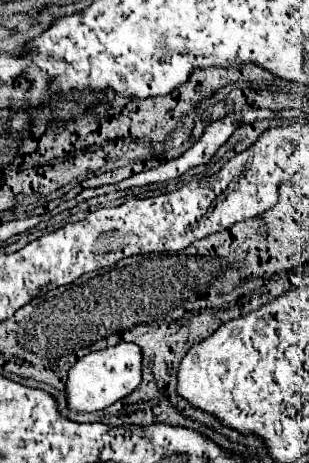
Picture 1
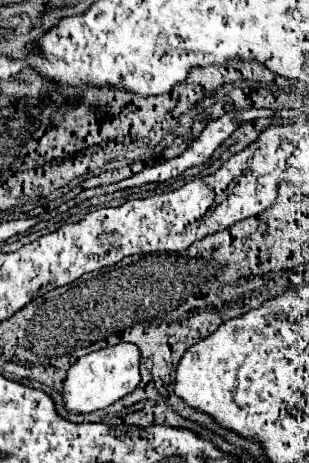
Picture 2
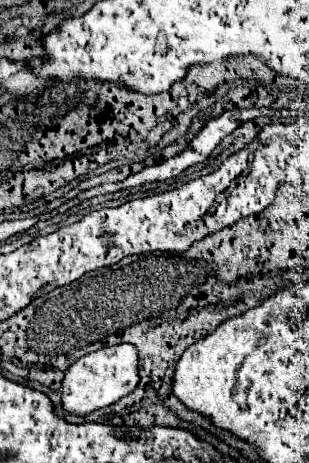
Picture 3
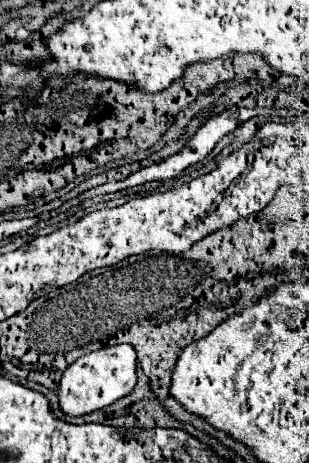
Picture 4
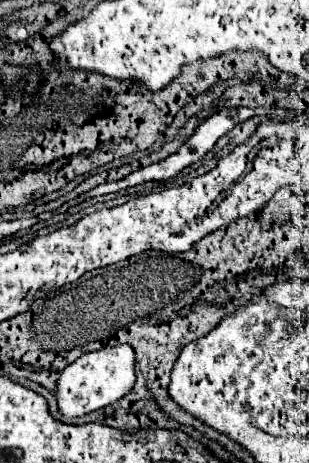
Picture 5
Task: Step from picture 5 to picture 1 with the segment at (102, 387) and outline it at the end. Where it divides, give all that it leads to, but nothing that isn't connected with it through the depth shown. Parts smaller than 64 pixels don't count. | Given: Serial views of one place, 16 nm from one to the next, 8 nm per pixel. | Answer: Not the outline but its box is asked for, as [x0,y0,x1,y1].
[66,342,142,412]

